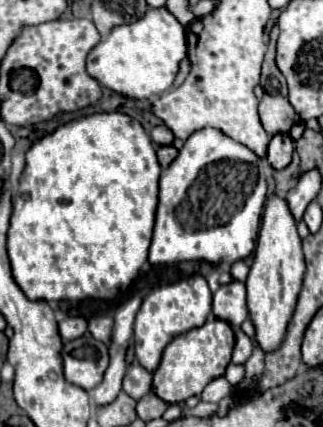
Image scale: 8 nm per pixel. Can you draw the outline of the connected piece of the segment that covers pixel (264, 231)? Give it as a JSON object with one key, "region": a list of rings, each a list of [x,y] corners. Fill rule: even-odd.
{"region":[[[272,195],[264,207],[254,259],[250,265],[250,273],[246,277],[246,303],[250,321],[254,325],[254,341],[264,353],[276,351],[284,343],[286,329],[302,289],[304,271],[306,265],[302,255],[302,241],[298,237],[294,217],[290,217],[286,201]]]}

